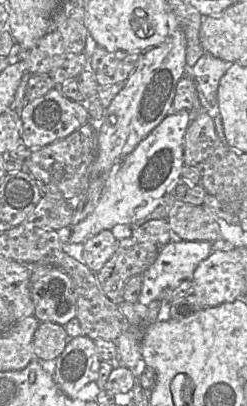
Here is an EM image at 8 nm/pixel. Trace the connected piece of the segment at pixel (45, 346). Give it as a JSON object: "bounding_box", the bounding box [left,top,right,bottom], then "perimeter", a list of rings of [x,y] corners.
{"bounding_box":[33,322,68,360],"perimeter":[[[40,322],[33,337],[34,357],[56,360],[64,351],[68,340],[64,326],[54,322]]]}

